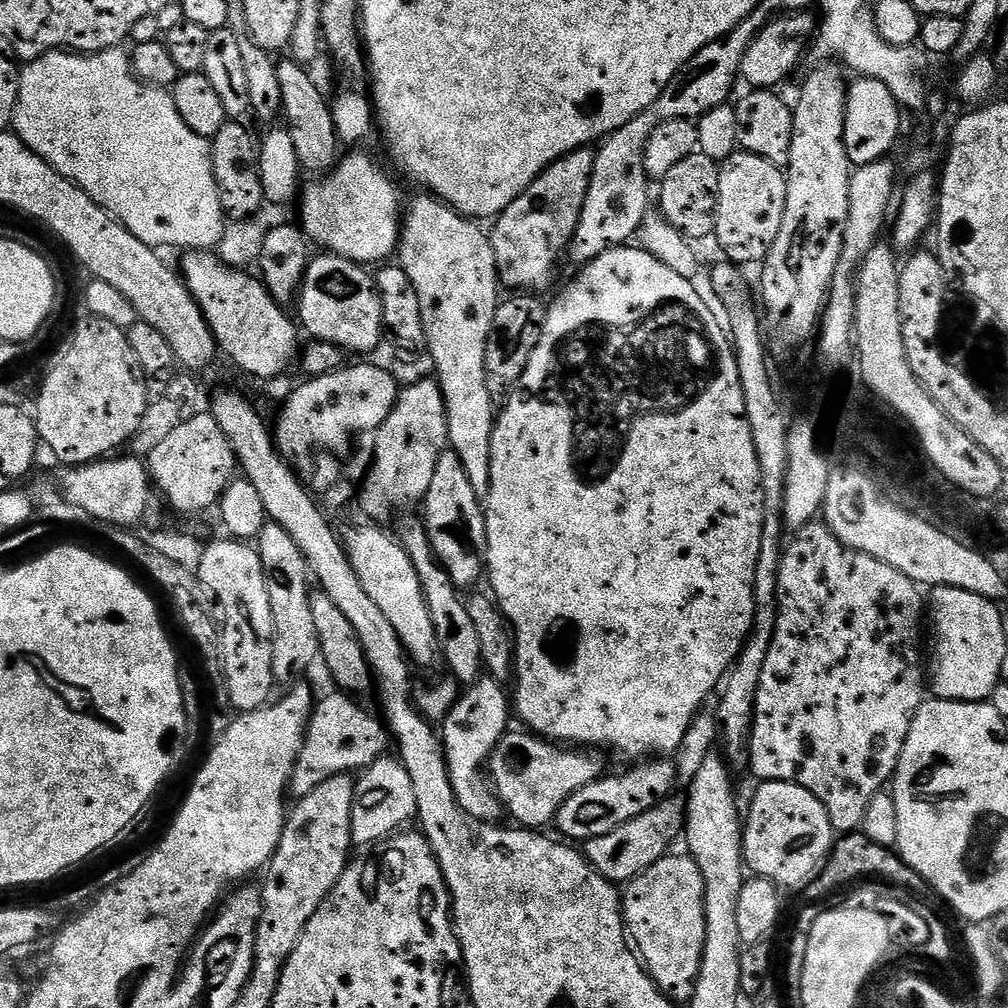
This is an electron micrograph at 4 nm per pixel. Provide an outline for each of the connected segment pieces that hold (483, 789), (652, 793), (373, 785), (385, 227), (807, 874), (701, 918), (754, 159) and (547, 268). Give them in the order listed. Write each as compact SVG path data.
M489 675L477 679L463 693L462 699L453 708L452 715L442 724L444 757L448 763L454 794L466 814L485 822L499 821L499 816L502 816L502 805L486 775L486 765L498 742L510 728L510 696L509 693L508 696L504 693L504 688L501 681Z
M648 758L637 768L624 772L621 776L605 774L600 779L590 782L590 786L582 786L558 810L554 828L568 842L583 842L590 838L602 838L602 834L610 834L610 830L618 830L622 822L630 822L646 810L658 806L673 795L676 784L676 764L672 758Z
M381 758L375 760L369 768L363 769L361 780L355 781L356 793L352 803L352 843L375 846L381 840L401 831L408 819L416 816L414 786L410 786L410 774L406 774L399 759Z
M352 152L341 159L327 174L303 185L298 197L300 204L300 220L304 235L313 245L321 244L333 256L341 256L353 260L361 266L379 265L388 255L397 251L402 231L402 200L400 204L400 188L384 173L384 168L376 164L372 156L364 152Z
M765 780L759 785L760 789L752 796L752 805L746 808L746 819L743 821L744 830L744 863L749 873L755 874L759 879L774 882L781 890L787 888L803 889L812 877L820 871L828 858L834 843L832 823L818 798L810 794L797 784Z
M687 854L663 856L654 866L628 881L622 892L624 926L628 939L634 945L648 977L655 982L658 990L677 1005L687 1005L694 994L698 970L702 962L702 946L706 940L706 906L704 905L704 883L692 857Z
M738 150L732 157L720 164L720 181L718 182L718 210L716 211L716 231L714 240L720 243L720 248L725 252L727 259L737 266L745 266L744 264L759 265L770 254L770 250L774 246L774 238L778 238L778 230L782 230L782 218L786 210L786 194L788 193L788 178L785 169L779 164L770 162L766 158L758 158L758 154L750 154L743 150Z
M591 147L580 148L577 152L558 158L521 194L506 210L495 217L490 228L490 239L494 250L496 275L499 283L508 290L519 290L524 294L544 294L544 291L556 280L556 271L560 268L560 259L565 259L582 218L582 206L590 186L594 170L595 151Z

